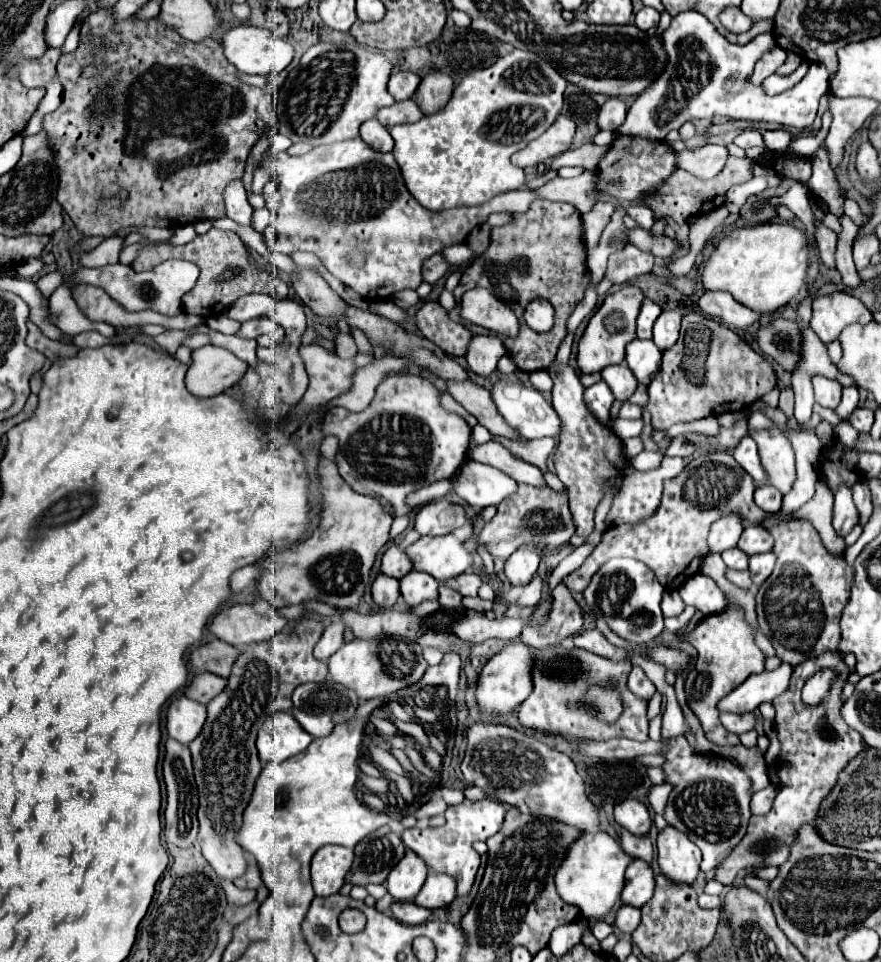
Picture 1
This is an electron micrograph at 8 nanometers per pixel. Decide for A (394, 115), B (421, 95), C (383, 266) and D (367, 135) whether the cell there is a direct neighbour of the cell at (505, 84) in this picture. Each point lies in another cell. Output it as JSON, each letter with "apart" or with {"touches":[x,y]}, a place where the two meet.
{"A":{"touches":[407,122]},"B":{"touches":[444,105]},"C":{"touches":[445,208]},"D":{"touches":[392,138]}}

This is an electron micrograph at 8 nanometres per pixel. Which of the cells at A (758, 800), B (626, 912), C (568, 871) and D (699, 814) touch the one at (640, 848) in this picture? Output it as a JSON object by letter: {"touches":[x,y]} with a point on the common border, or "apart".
{"A":"apart","B":"apart","C":{"touches":[624,849]},"D":"apart"}

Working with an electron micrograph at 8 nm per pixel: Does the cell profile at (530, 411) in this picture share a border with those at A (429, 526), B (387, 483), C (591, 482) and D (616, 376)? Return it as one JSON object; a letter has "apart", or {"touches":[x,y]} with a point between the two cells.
{"A":"apart","B":"apart","C":{"touches":[559,419]},"D":"apart"}

